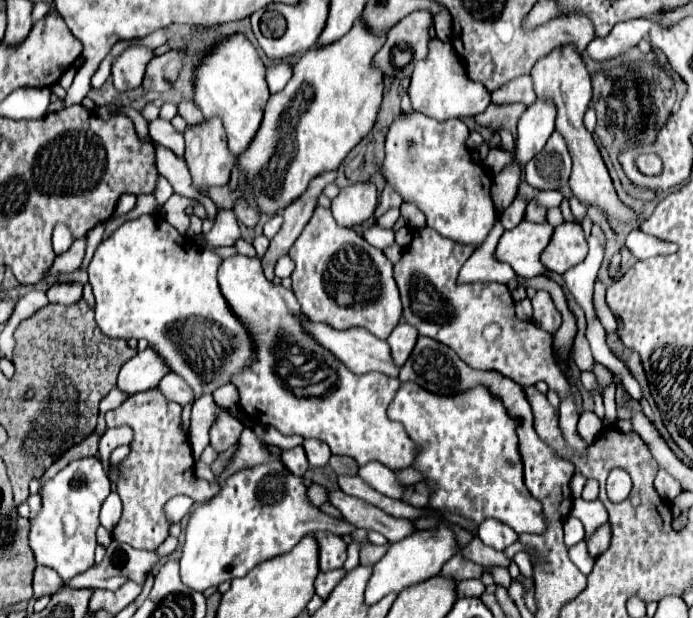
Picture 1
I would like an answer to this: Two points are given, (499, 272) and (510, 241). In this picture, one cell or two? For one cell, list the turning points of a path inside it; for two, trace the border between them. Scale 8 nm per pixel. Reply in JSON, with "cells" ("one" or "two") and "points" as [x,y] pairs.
{"cells":"two","points":[[504,229],[497,247],[494,249],[494,257],[499,262],[509,263],[519,276],[535,277],[545,274]]}

